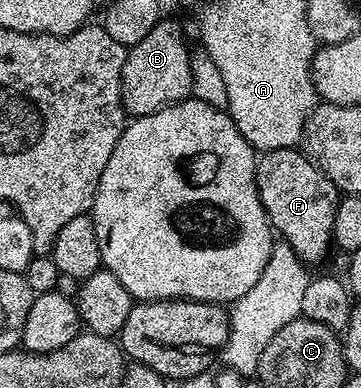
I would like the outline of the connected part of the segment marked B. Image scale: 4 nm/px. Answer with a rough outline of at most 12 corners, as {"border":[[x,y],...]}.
{"border":[[160,19],[127,48],[128,117],[192,95],[191,53],[178,22]]}

